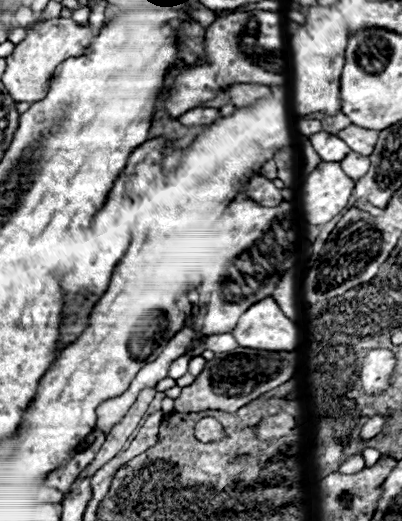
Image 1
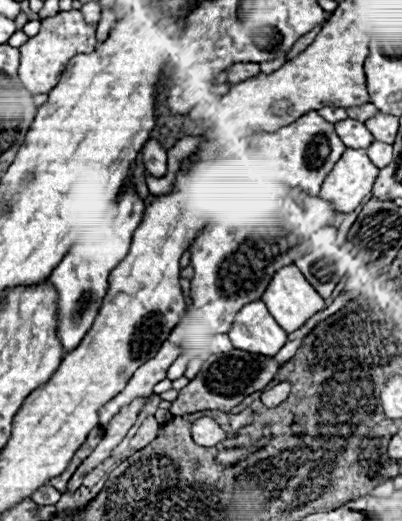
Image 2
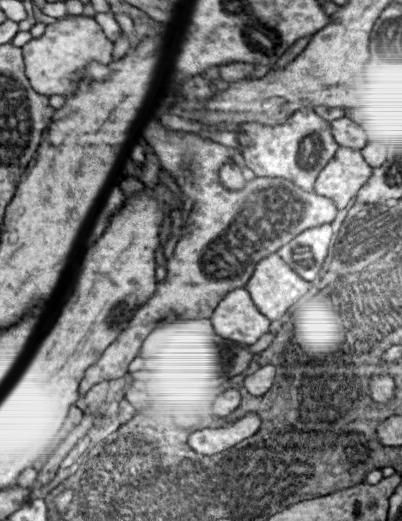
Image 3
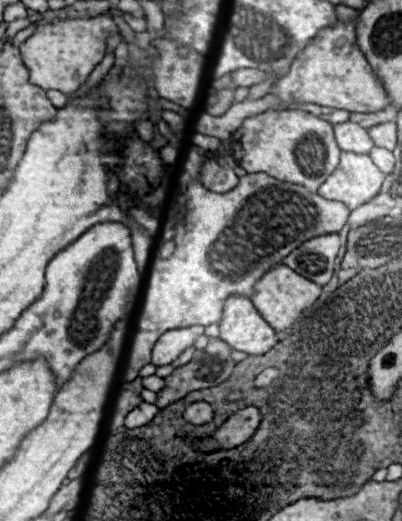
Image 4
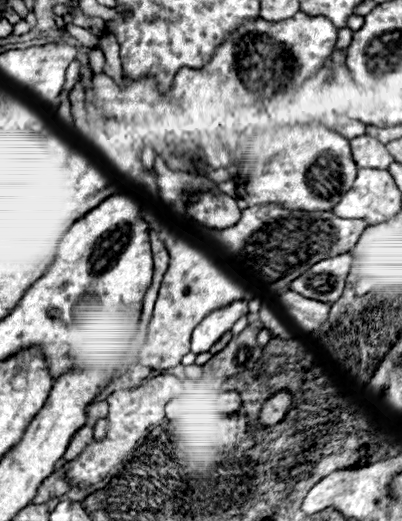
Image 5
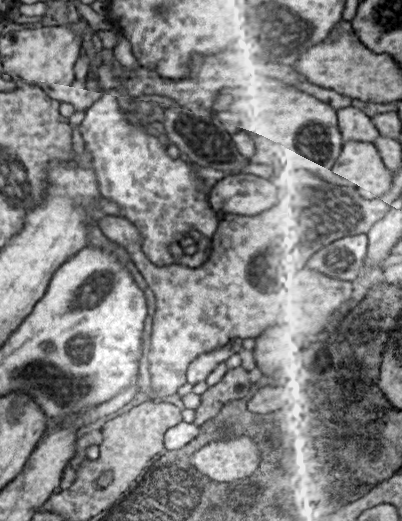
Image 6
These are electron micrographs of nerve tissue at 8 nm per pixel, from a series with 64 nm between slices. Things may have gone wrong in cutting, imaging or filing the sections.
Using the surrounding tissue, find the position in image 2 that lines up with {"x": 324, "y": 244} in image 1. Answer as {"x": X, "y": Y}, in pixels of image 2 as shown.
{"x": 346, "y": 233}

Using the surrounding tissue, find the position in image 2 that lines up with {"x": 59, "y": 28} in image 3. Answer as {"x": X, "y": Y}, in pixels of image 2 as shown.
{"x": 49, "y": 26}

